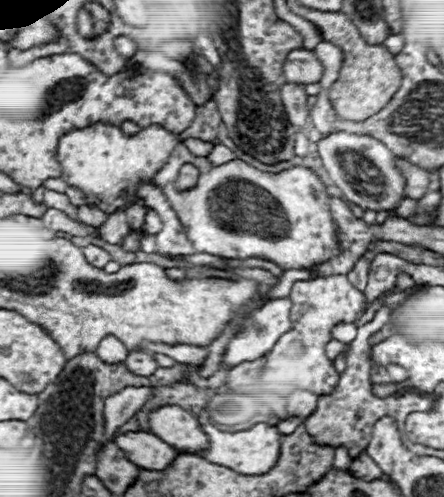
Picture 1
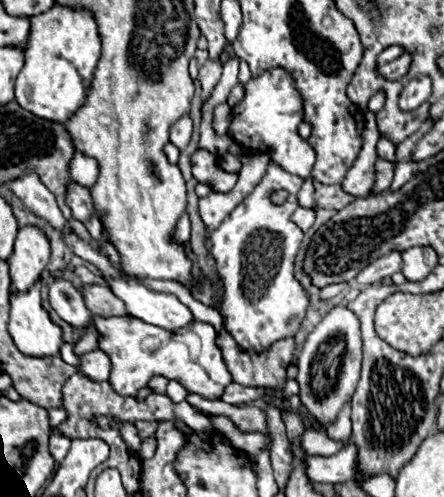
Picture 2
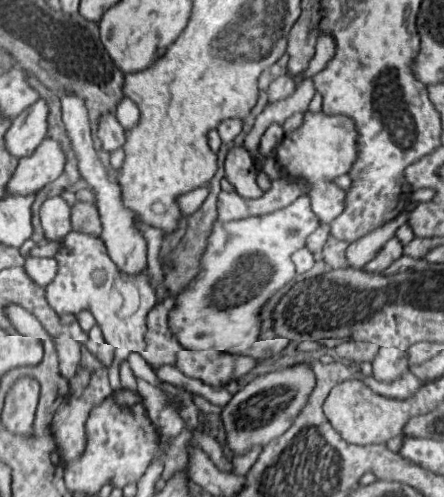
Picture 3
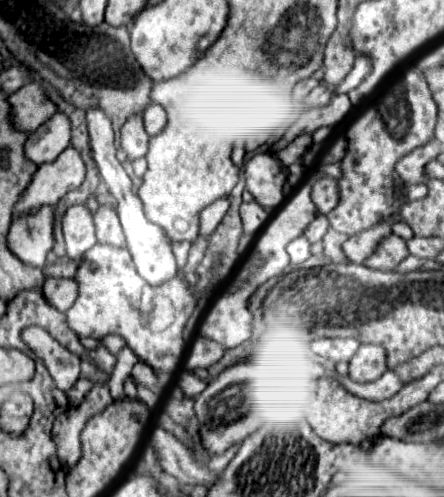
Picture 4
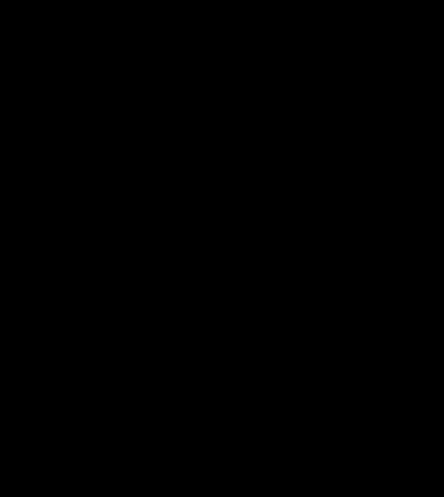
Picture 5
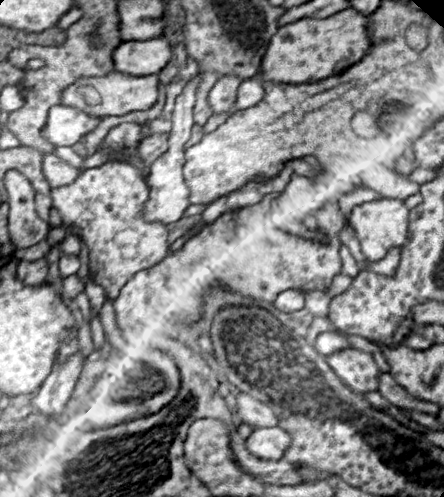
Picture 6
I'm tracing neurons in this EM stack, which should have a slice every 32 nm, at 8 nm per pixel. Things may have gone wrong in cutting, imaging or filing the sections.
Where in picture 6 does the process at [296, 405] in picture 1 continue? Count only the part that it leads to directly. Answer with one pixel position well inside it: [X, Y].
[57, 172]

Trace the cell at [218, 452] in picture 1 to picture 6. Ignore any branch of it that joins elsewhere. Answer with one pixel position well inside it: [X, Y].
[67, 125]

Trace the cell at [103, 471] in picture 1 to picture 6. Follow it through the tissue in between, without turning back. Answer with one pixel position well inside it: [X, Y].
[140, 16]

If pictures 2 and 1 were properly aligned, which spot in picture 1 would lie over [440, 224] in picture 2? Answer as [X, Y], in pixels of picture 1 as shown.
[266, 37]

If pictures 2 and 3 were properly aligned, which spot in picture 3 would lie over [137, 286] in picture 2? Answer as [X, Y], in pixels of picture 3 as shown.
[122, 221]

